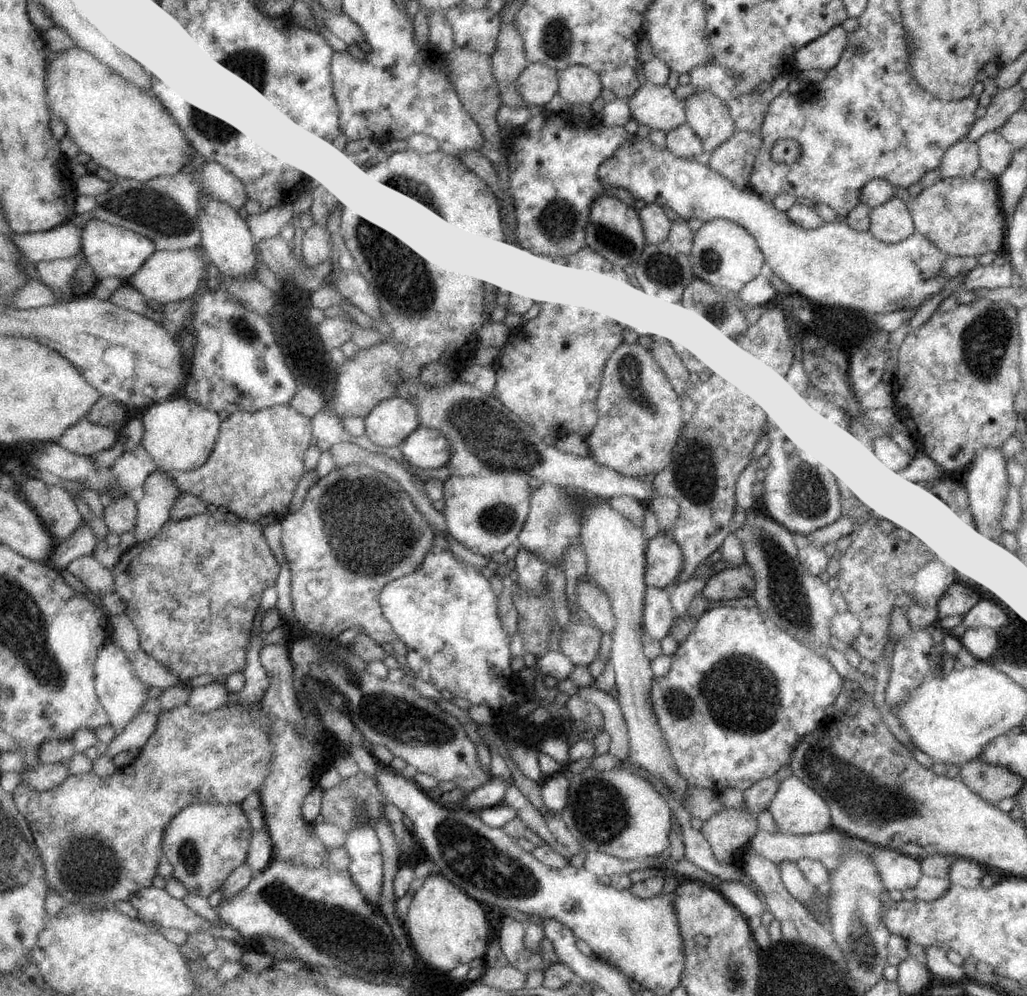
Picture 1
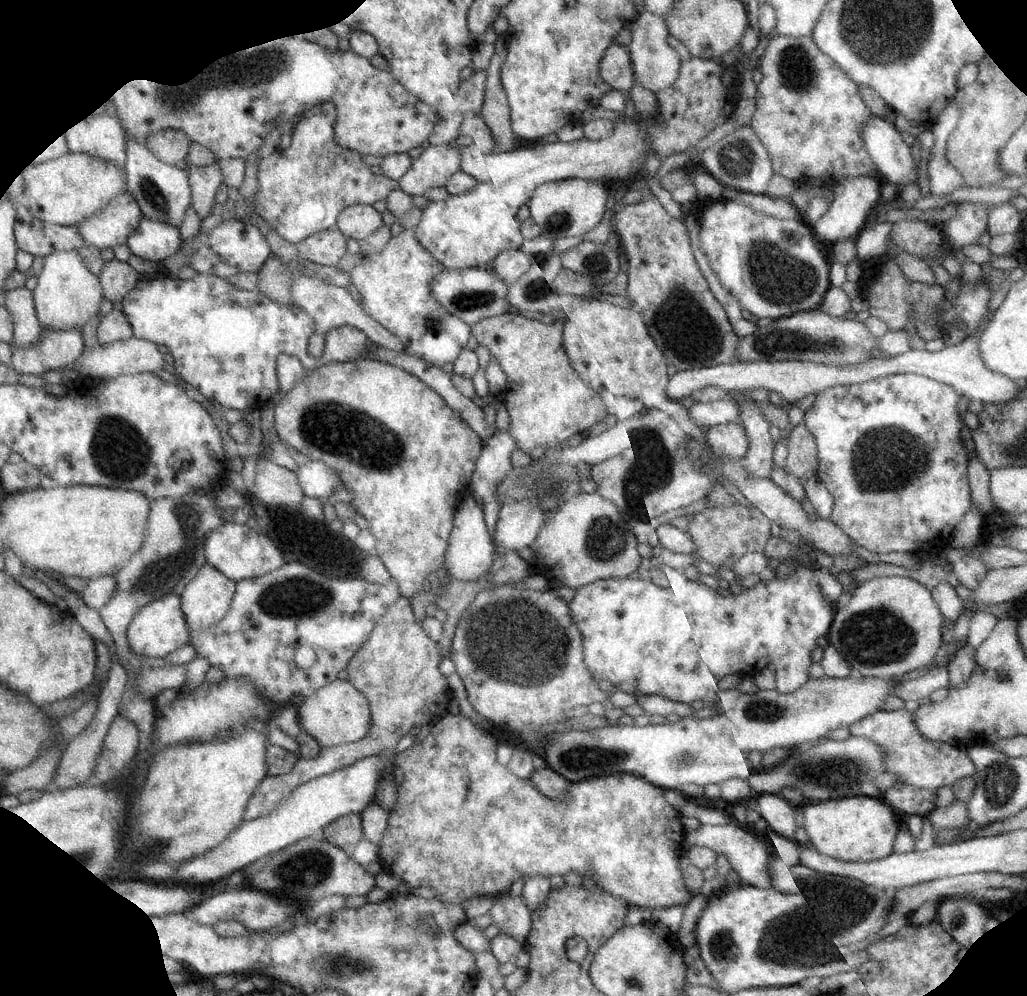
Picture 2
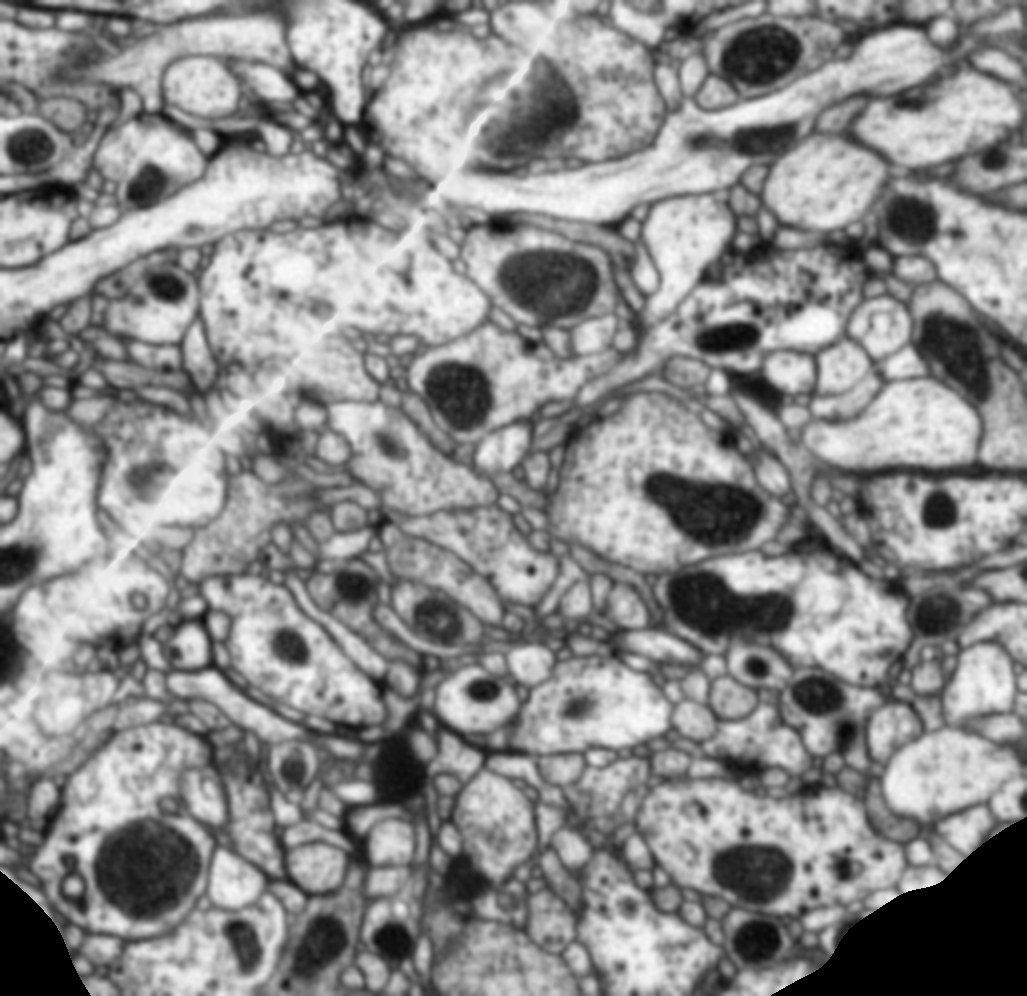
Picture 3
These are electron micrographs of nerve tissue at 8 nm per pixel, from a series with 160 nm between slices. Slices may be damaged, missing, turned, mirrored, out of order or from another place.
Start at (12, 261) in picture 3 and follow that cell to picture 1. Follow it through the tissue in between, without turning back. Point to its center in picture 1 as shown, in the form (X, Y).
(642, 938)

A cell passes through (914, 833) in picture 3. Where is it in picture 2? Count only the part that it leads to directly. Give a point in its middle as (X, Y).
(170, 146)

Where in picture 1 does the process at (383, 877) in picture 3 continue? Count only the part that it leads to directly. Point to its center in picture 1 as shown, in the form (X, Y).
(961, 160)

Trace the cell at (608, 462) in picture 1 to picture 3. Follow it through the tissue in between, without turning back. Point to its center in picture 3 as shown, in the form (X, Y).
(412, 558)

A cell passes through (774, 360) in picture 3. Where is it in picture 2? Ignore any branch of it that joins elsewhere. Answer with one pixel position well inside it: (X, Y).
(236, 549)

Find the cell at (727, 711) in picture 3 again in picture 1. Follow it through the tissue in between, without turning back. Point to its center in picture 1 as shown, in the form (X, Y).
(538, 86)

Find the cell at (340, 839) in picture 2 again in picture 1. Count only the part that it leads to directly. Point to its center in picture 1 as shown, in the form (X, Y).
(120, 516)

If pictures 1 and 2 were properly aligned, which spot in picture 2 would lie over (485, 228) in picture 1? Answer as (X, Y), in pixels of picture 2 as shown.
(397, 386)

